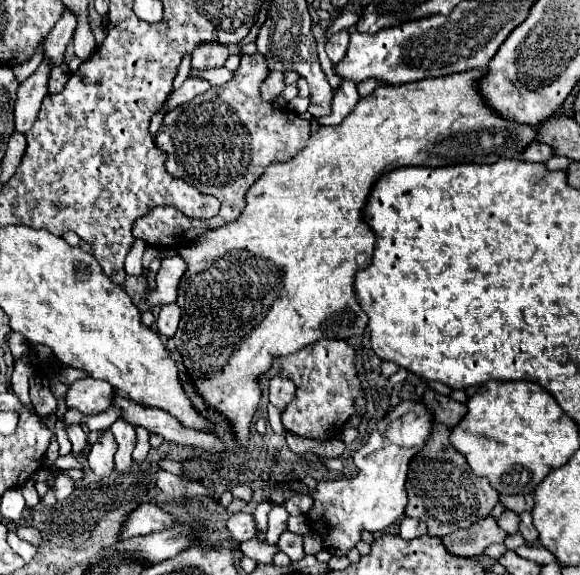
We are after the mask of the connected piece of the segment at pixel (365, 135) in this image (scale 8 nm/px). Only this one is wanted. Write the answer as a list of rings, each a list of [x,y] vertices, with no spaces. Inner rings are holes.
[[[482,67],[482,69],[472,69],[472,71],[454,73],[454,75],[446,75],[446,77],[422,79],[422,81],[414,81],[410,85],[396,85],[396,87],[380,85],[380,87],[376,87],[376,91],[372,91],[368,97],[362,97],[358,101],[358,105],[348,113],[348,117],[340,125],[334,125],[334,127],[322,125],[316,133],[312,133],[306,147],[294,159],[290,159],[286,163],[270,165],[266,169],[266,173],[260,177],[260,181],[250,187],[248,195],[246,195],[246,207],[234,223],[218,227],[218,229],[210,229],[208,233],[198,237],[194,243],[180,249],[180,255],[186,259],[188,269],[180,281],[180,287],[178,287],[178,301],[176,303],[182,307],[182,319],[180,319],[180,327],[174,335],[174,343],[184,359],[186,369],[196,379],[196,389],[200,391],[200,395],[204,397],[204,401],[212,409],[220,411],[222,415],[226,415],[230,419],[242,445],[246,445],[246,441],[248,441],[250,421],[252,421],[252,415],[254,415],[256,405],[260,401],[258,377],[270,369],[270,365],[276,357],[296,353],[298,349],[302,349],[310,343],[316,343],[320,339],[350,339],[354,335],[364,333],[364,329],[368,325],[368,317],[362,311],[362,307],[358,305],[356,291],[354,291],[354,277],[360,271],[360,267],[356,265],[356,257],[360,253],[364,253],[370,259],[374,253],[374,245],[376,245],[376,235],[370,229],[370,225],[366,225],[366,221],[364,221],[364,207],[368,203],[368,197],[372,193],[374,183],[382,175],[386,175],[388,171],[398,169],[398,167],[406,167],[406,165],[438,167],[438,165],[458,165],[458,163],[496,163],[496,161],[500,161],[500,157],[514,159],[514,157],[520,157],[524,153],[524,149],[528,149],[528,145],[536,141],[540,125],[526,125],[526,123],[510,121],[510,119],[502,117],[498,111],[494,111],[488,105],[488,101],[482,97],[480,81],[486,77],[486,73],[488,73],[488,67]]]

